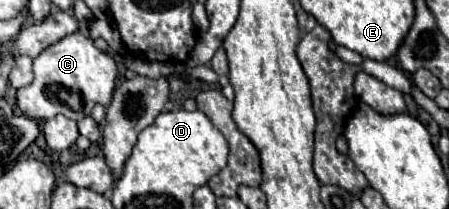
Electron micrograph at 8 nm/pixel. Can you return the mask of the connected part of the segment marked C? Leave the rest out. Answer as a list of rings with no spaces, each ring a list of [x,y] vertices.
[[[76,31],[46,47],[34,59],[34,81],[16,91],[16,103],[26,117],[36,121],[46,121],[60,113],[80,121],[82,115],[90,115],[96,103],[106,107],[112,101],[116,73],[118,69],[112,55],[102,53],[90,37]]]

